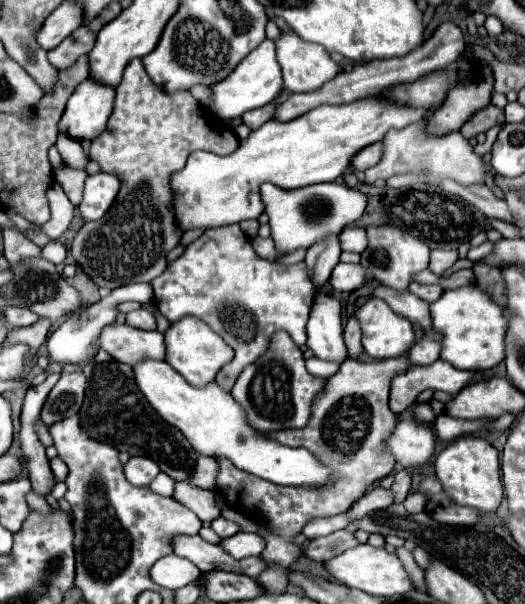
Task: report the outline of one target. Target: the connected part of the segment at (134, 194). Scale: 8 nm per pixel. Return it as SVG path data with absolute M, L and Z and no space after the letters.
M134 58L126 66L124 78L116 88L114 112L108 120L108 128L102 132L100 138L92 140L90 146L90 158L102 166L102 172L116 174L122 182L122 188L110 210L98 222L86 222L78 230L72 242L74 260L98 286L110 290L132 282L150 282L152 278L160 276L160 272L164 272L164 256L172 250L172 234L176 236L176 244L182 236L182 232L174 226L174 214L170 208L170 174L180 170L186 164L188 154L194 150L210 150L224 156L234 152L236 148L238 138L232 132L232 128L228 130L228 126L220 118L208 114L208 110L202 104L198 104L198 100L194 100L194 96L188 90L170 94L164 88L156 86L146 74L142 60Z

